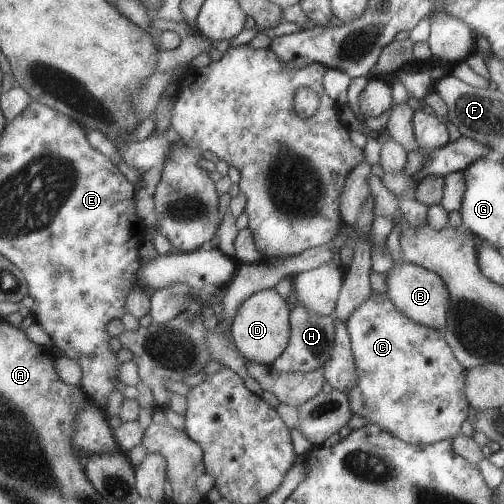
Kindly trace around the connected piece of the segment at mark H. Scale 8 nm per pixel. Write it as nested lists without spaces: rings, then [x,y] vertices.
[[[300,302],[290,309],[291,336],[286,350],[271,364],[278,372],[300,371],[324,374],[324,364],[330,360],[330,350],[334,344],[336,322],[334,315],[318,316],[304,308]]]

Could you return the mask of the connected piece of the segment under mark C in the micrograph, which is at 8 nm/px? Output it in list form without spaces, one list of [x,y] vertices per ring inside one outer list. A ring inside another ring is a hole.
[[[386,293],[372,296],[358,306],[348,318],[346,328],[351,338],[352,356],[356,364],[356,384],[348,390],[350,408],[354,414],[366,418],[368,424],[378,424],[408,444],[432,444],[451,440],[468,418],[471,404],[466,396],[466,369],[458,362],[448,346],[443,331],[415,323],[396,308]]]

